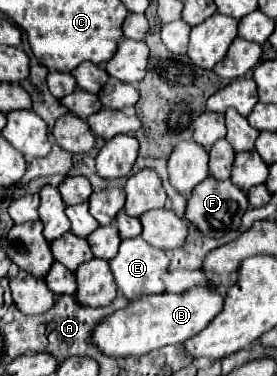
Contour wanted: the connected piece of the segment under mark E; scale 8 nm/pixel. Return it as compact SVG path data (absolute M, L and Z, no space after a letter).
M130 238L120 244L120 252L116 258L110 260L110 268L114 272L118 290L122 296L128 300L134 300L142 294L162 294L164 292L164 274L168 272L168 262L170 258L166 256L164 250L158 250L150 246L144 238Z

